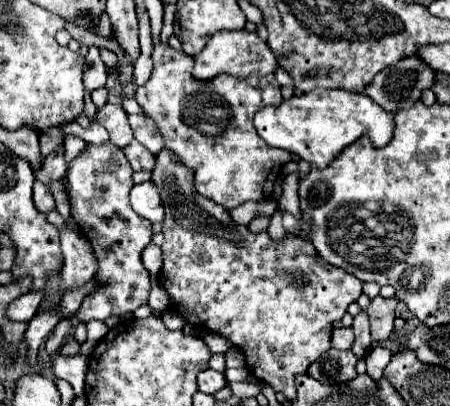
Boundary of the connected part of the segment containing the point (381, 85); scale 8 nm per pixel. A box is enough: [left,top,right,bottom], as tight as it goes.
[364,56,434,112]

